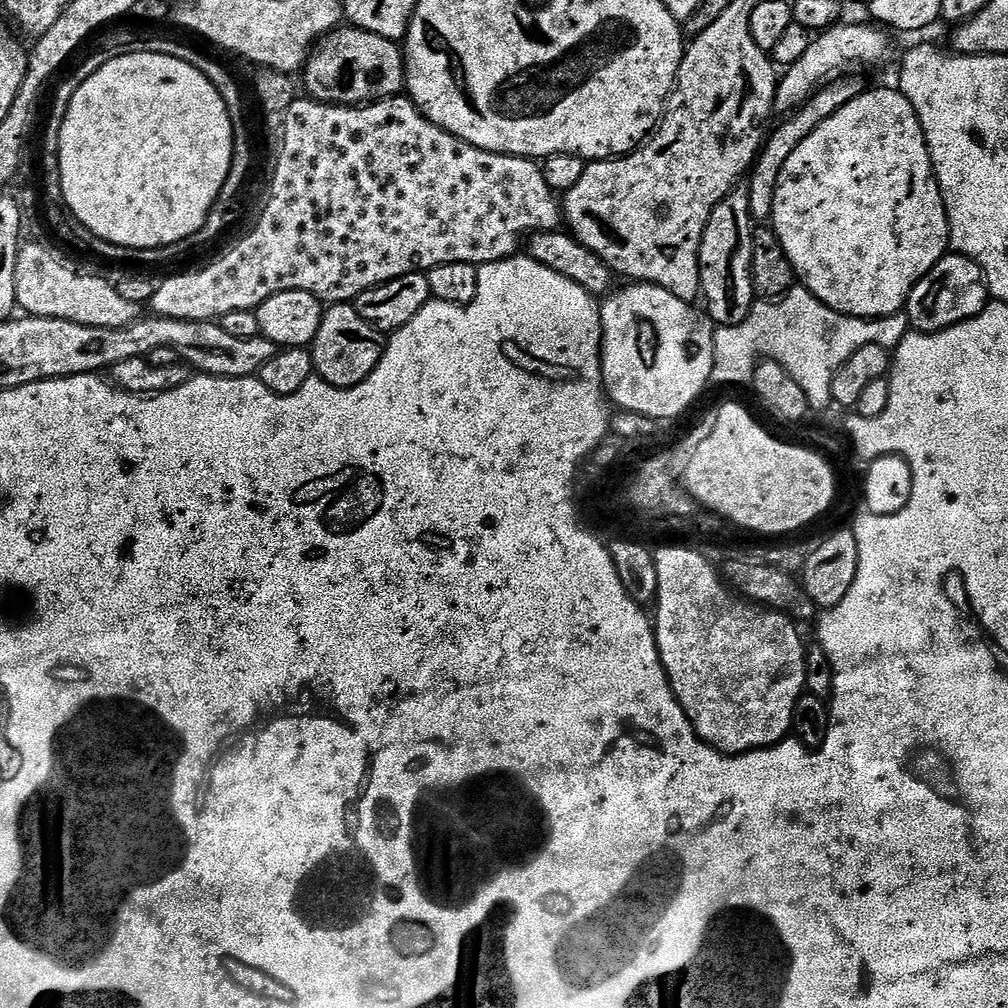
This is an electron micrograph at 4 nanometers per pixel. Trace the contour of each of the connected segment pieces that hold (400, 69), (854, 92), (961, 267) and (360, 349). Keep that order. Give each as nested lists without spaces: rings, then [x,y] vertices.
[[[341,26],[335,32],[329,33],[318,44],[308,63],[302,69],[302,88],[313,100],[321,100],[323,104],[375,104],[377,100],[389,100],[392,96],[401,95],[405,91],[404,53],[401,45],[395,40],[387,40],[378,34],[370,34],[361,28]]]
[[[841,78],[833,80],[824,85],[820,91],[815,92],[807,104],[803,104],[799,110],[791,113],[787,118],[779,121],[780,125],[776,129],[771,129],[770,135],[763,141],[760,155],[756,158],[756,163],[750,169],[750,175],[746,180],[748,197],[750,198],[750,210],[753,221],[768,222],[772,219],[772,207],[774,206],[774,190],[778,190],[778,178],[782,174],[782,166],[786,166],[790,154],[798,150],[798,146],[805,138],[810,138],[826,118],[830,118],[846,102],[850,102],[855,96],[859,96],[865,91],[866,84],[860,80],[848,80],[852,78]]]
[[[959,254],[943,256],[932,269],[924,275],[914,286],[914,290],[908,296],[906,315],[909,325],[918,332],[940,332],[955,324],[961,324],[964,320],[974,318],[979,314],[984,305],[989,303],[988,285],[984,282],[982,270],[970,258]]]
[[[351,303],[325,307],[318,334],[312,339],[310,351],[316,367],[315,375],[335,388],[353,388],[361,384],[378,366],[384,353],[385,337]]]

